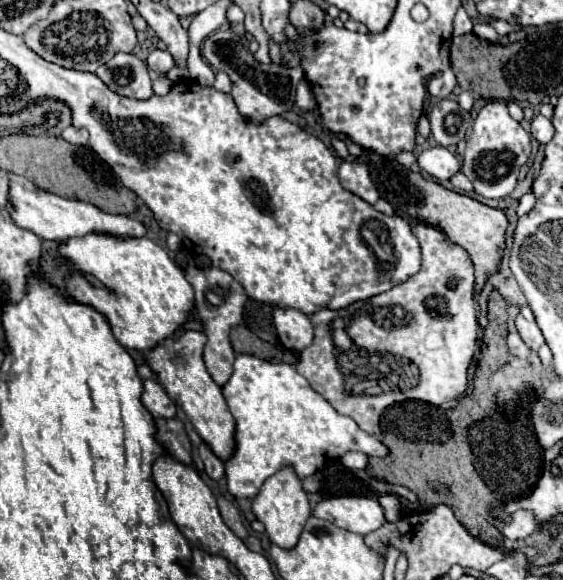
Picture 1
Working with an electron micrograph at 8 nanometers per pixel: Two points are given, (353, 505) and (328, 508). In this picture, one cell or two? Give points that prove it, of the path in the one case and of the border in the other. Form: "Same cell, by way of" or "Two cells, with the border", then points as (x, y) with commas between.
Same cell, by way of (349, 515)

